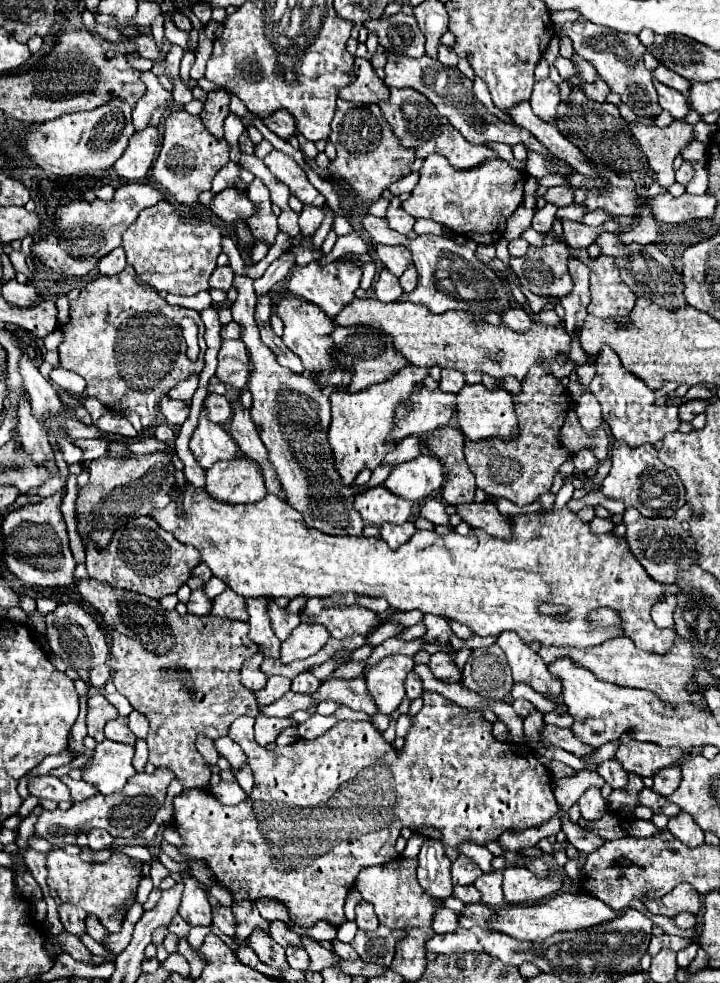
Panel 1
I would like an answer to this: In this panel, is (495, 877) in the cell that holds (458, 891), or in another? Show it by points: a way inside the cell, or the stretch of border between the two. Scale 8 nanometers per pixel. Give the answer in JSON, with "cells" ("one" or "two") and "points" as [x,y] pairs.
{"cells":"two","points":[[473,884],[473,886],[475,886],[475,888],[480,892],[481,903]]}

